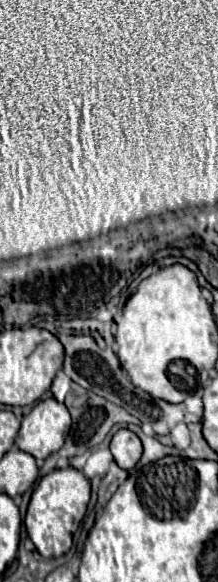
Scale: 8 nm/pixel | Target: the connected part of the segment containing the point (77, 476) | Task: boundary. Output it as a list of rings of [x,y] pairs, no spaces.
[[[73,467],[67,469],[55,469],[49,475],[45,475],[29,501],[29,509],[25,515],[25,529],[29,533],[29,539],[33,541],[35,549],[43,557],[61,557],[71,549],[73,533],[77,531],[91,497],[91,485],[85,479],[85,475]]]

